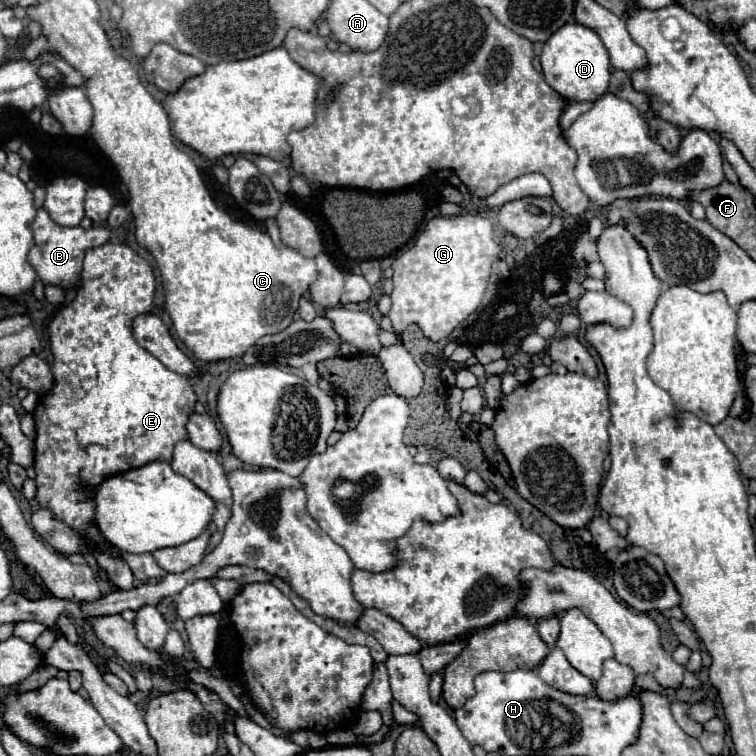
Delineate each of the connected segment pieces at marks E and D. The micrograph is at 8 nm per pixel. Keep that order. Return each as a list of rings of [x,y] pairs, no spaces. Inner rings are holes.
[[[104,243],[86,251],[76,299],[62,307],[48,325],[50,351],[54,355],[54,363],[50,367],[54,385],[44,399],[38,401],[34,413],[38,437],[34,439],[36,499],[40,507],[52,509],[52,513],[74,531],[82,533],[84,529],[94,543],[102,543],[102,535],[94,525],[94,501],[84,499],[86,495],[80,495],[76,487],[82,483],[98,485],[108,475],[126,471],[128,467],[142,467],[156,459],[170,463],[174,443],[188,439],[186,423],[196,405],[196,393],[190,381],[178,373],[170,373],[152,353],[138,345],[132,333],[134,319],[148,311],[148,305],[154,301],[154,293],[156,277],[150,263],[128,245]],[[126,439],[132,439],[128,443],[134,445],[128,459],[124,459]]]
[[[566,23],[560,27],[560,31],[544,43],[540,63],[546,83],[568,101],[596,101],[608,89],[612,65],[608,61],[606,47],[592,29],[580,23]]]

